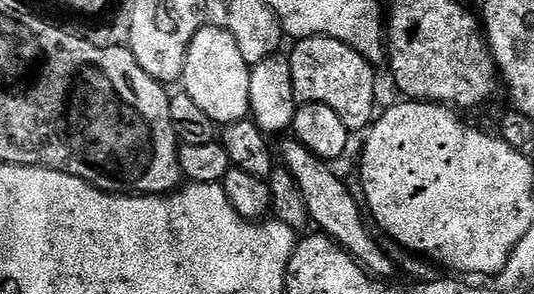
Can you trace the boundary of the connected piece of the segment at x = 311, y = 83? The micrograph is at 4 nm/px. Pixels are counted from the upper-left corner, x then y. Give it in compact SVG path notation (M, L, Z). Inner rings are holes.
M301 38L293 46L296 47L289 52L287 60L296 102L322 104L338 114L348 131L367 131L377 113L373 63L367 62L354 48L333 38Z

